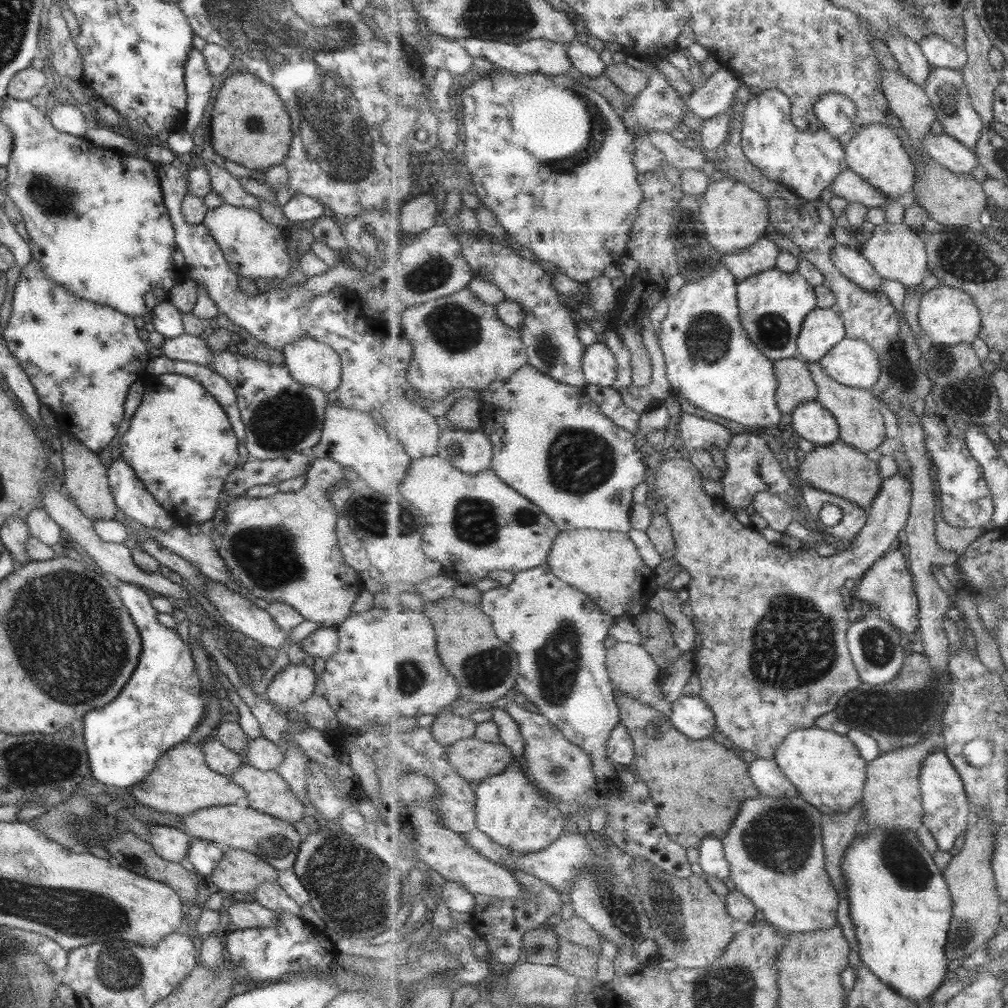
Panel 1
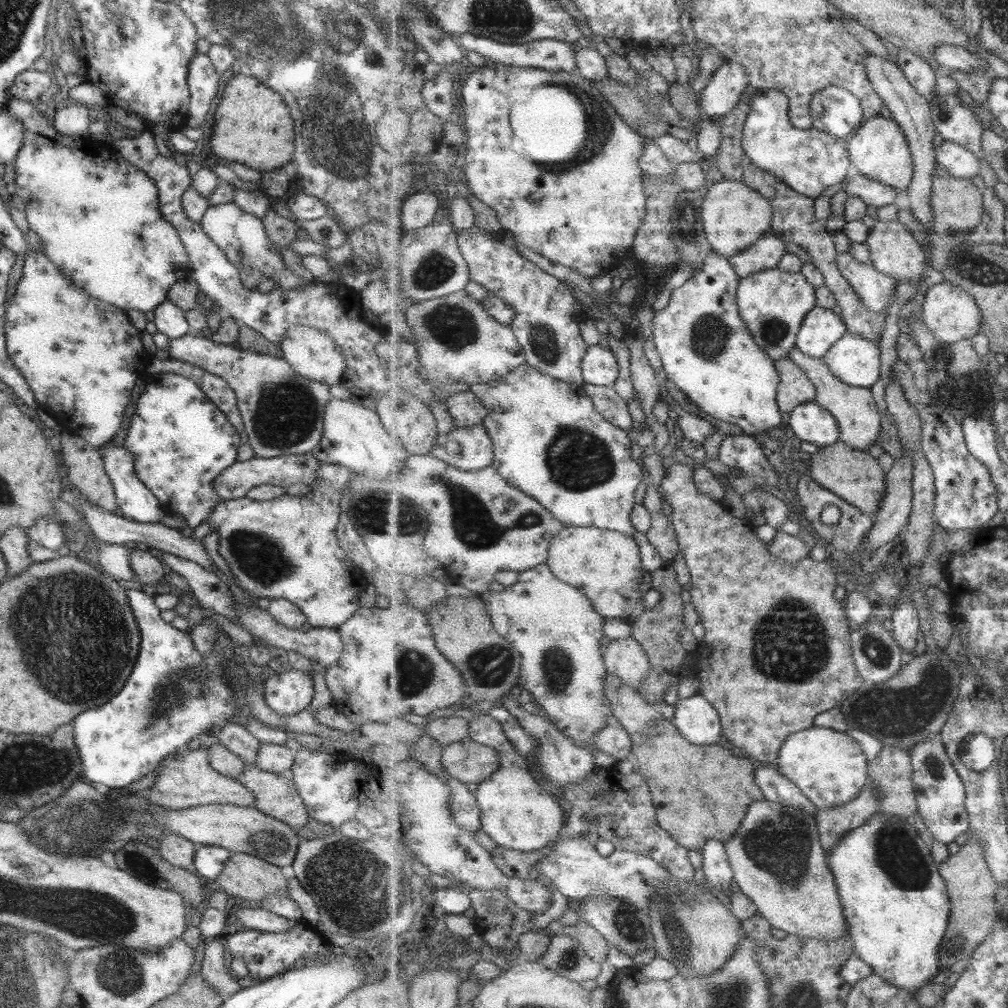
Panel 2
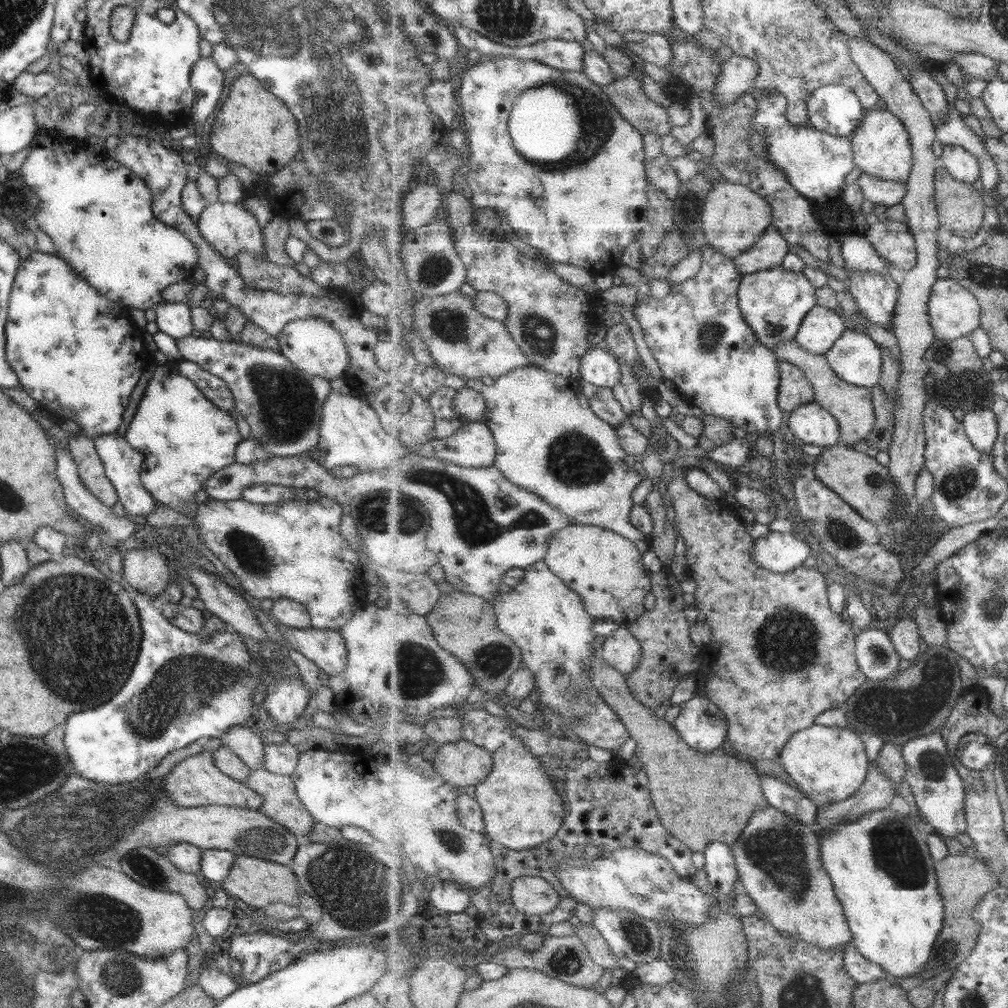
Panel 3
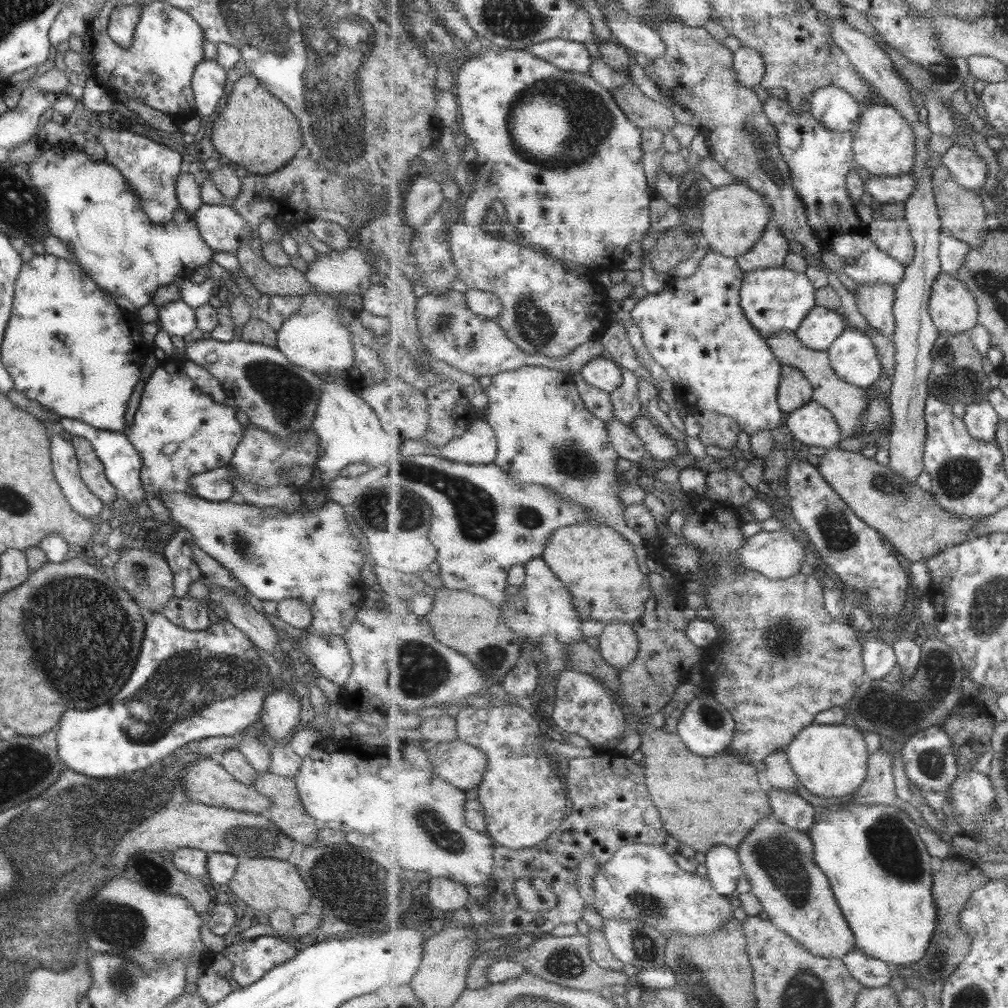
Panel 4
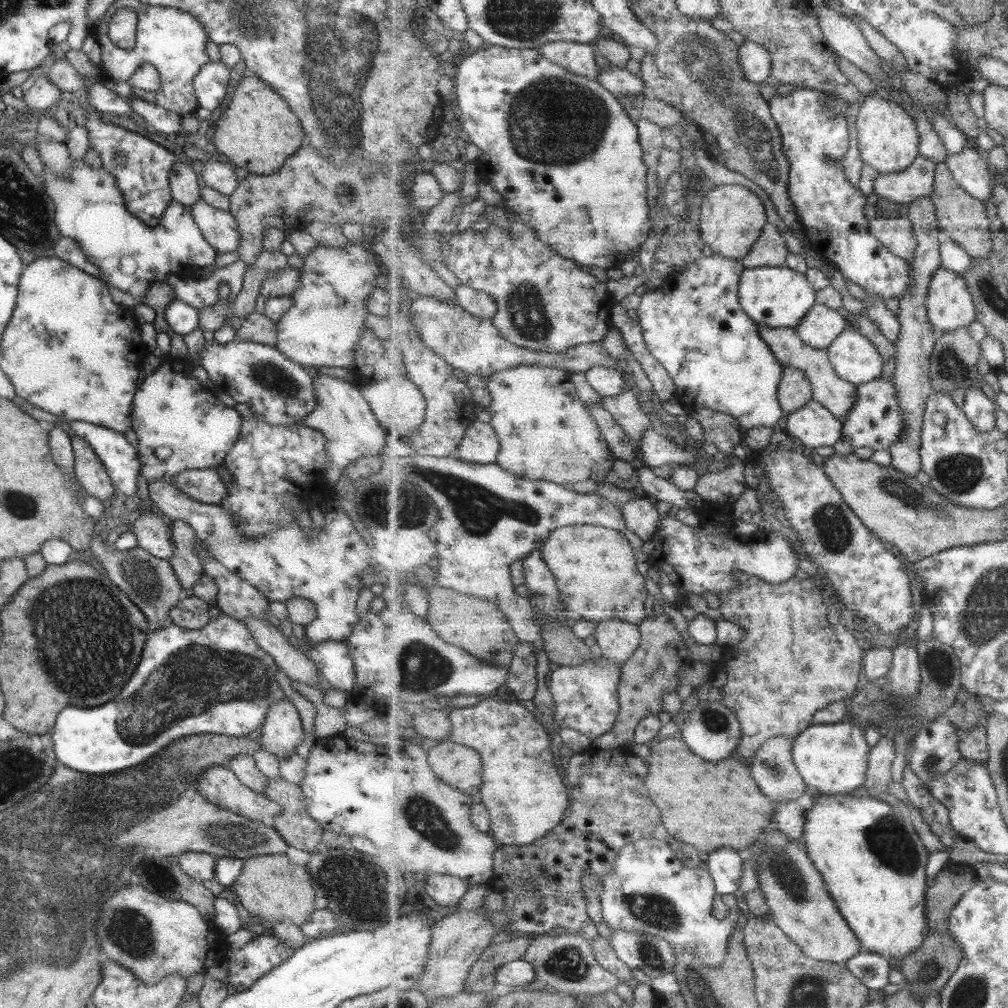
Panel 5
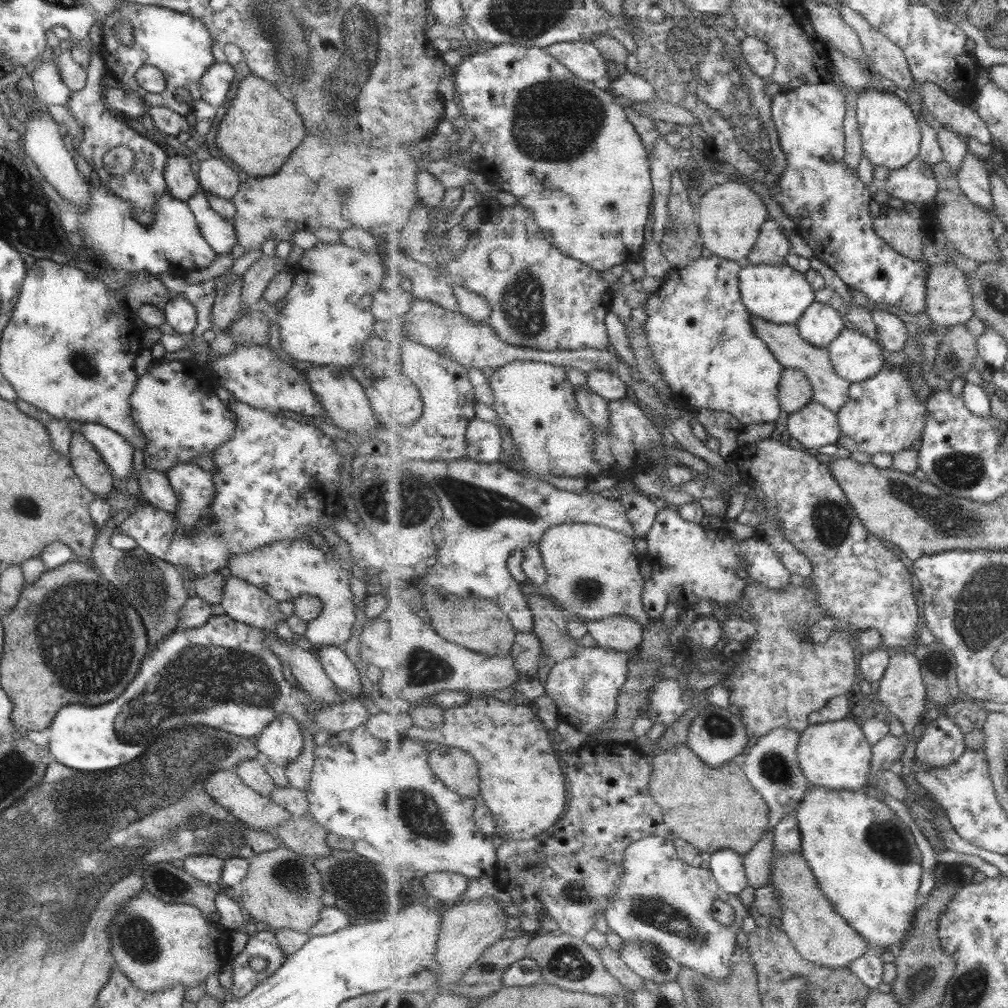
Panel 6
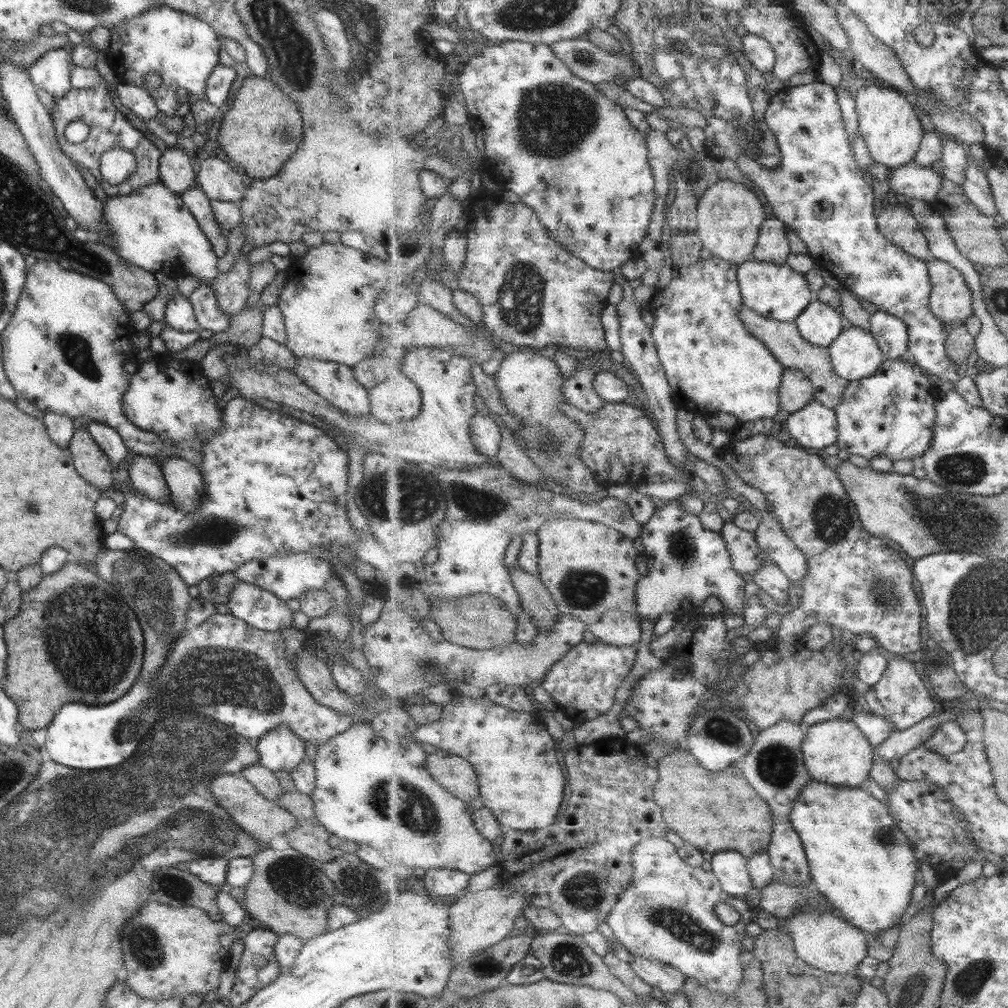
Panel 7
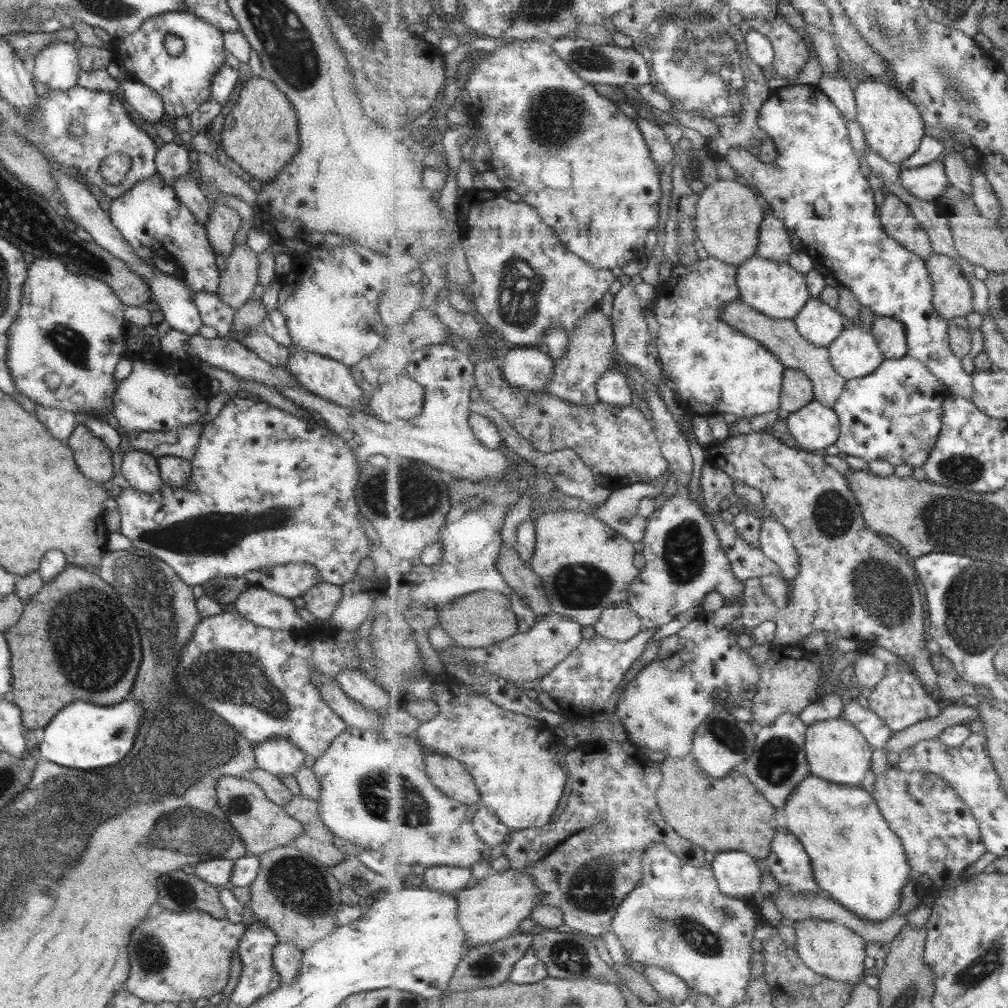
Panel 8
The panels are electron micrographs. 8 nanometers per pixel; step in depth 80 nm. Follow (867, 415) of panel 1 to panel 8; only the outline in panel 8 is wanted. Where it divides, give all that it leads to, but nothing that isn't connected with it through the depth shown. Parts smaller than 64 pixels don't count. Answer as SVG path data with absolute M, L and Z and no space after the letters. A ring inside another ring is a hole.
M743 299L734 300L735 304L729 304L723 312L723 320L727 321L729 325L738 328L740 332L747 336L754 337L755 340L762 341L764 345L779 360L789 368L796 368L807 373L807 376L813 381L815 400L821 404L827 405L829 408L834 408L838 403L843 391L846 390L847 379L843 378L831 362L830 349L828 347L820 347L813 344L810 340L798 331L798 325L791 319L773 319L765 314L761 314L743 302Z

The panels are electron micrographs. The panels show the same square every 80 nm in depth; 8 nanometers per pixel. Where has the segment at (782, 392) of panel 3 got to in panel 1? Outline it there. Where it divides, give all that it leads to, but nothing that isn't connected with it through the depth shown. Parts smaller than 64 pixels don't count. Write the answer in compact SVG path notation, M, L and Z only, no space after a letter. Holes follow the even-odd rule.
M803 358L774 361L774 367L779 381L776 399L782 413L792 413L801 403L818 398L818 384Z

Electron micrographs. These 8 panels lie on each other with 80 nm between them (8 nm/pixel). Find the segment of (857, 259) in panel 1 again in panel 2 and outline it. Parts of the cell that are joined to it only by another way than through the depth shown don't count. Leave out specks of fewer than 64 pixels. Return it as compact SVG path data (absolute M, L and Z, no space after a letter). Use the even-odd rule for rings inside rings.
M843 252L838 256L838 267L860 296L863 305L875 313L889 309L898 282L895 277L877 270L873 264L859 262L855 255Z

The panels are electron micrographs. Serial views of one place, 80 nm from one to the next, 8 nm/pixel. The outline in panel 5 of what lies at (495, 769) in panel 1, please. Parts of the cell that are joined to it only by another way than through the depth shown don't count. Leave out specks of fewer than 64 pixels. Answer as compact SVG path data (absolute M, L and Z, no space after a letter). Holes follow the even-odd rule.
M452 740L427 744L430 765L438 777L451 787L475 795L484 782L484 768L480 752Z

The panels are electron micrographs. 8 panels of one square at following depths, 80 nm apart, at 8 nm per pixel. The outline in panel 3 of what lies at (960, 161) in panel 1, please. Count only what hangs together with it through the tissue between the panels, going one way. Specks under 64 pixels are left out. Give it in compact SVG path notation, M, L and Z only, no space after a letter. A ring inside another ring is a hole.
M944 145L939 158L942 167L961 183L973 184L981 178L981 164L974 153L959 145Z

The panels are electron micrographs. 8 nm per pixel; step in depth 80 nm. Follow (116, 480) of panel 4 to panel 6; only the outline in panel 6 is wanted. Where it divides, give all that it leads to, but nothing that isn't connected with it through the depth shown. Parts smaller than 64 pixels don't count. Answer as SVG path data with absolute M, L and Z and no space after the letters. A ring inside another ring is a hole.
M81 423L77 432L84 436L99 453L109 467L112 478L123 478L129 474L131 453L134 451L128 442L110 428L95 423Z

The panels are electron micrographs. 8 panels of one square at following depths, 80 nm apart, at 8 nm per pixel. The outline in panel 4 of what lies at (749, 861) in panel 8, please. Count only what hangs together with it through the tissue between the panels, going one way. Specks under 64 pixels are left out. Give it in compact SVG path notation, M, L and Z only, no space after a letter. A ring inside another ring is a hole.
M718 844L708 850L705 866L713 888L722 895L731 897L737 890L737 882L745 876L739 853L730 846Z

